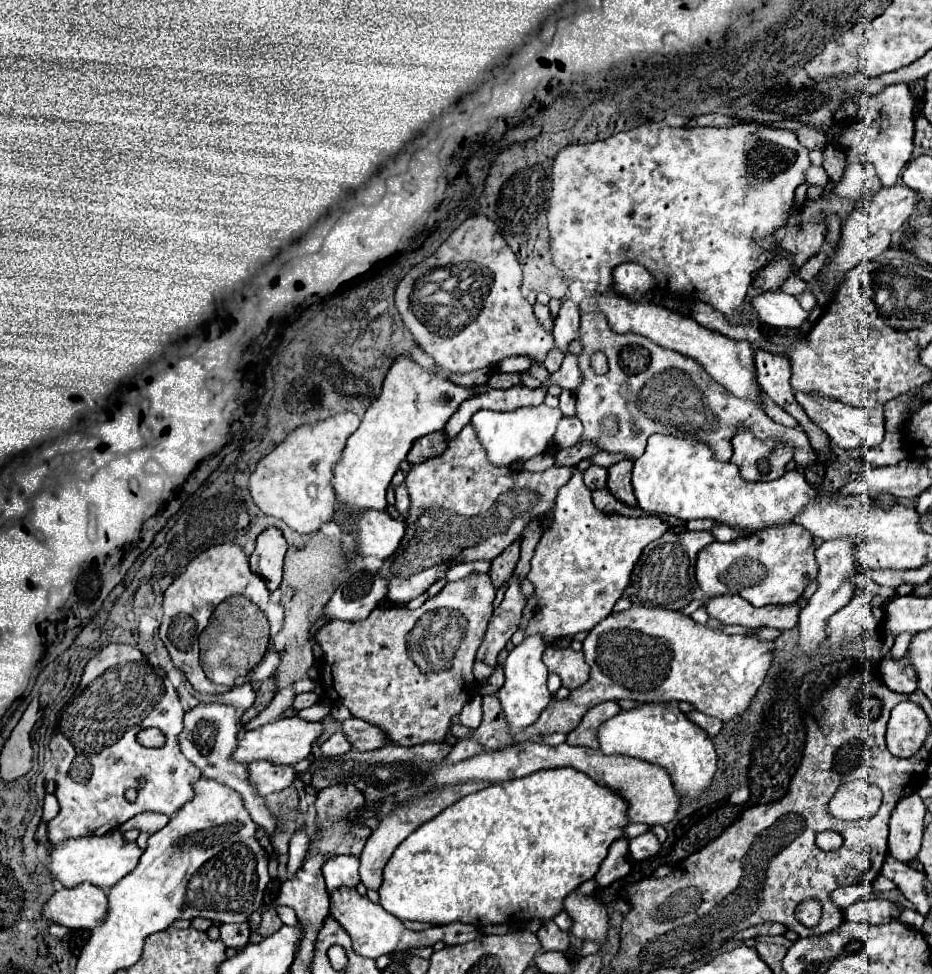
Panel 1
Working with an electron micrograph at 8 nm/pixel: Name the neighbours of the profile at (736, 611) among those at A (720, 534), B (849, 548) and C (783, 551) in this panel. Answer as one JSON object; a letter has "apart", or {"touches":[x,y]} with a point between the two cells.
{"A":"apart","B":{"touches":[798,617]},"C":{"touches":[748,600]}}

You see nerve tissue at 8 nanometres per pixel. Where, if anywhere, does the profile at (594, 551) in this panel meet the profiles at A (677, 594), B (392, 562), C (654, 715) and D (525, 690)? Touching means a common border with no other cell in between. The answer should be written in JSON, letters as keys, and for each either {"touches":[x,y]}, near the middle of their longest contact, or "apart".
{"A":{"touches":[638,559]},"B":{"touches":[562,486]},"C":"apart","D":{"touches":[540,634]}}

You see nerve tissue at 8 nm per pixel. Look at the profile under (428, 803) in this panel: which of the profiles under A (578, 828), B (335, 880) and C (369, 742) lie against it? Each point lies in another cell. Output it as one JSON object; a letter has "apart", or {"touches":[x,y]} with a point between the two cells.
{"A":{"touches":[420,826]},"B":{"touches":[358,870]},"C":"apart"}

